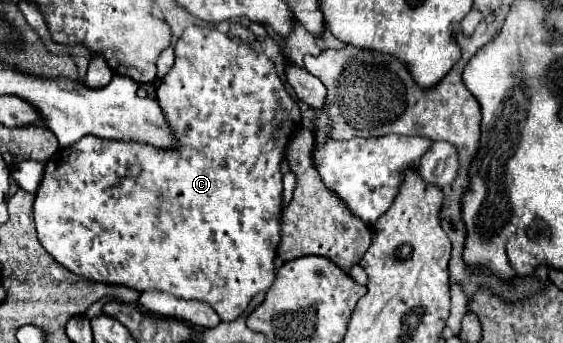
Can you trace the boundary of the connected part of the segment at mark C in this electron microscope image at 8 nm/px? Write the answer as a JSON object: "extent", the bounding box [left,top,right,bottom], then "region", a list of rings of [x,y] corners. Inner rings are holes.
{"extent":[34,26,300,322],"region":[[[190,26],[178,38],[174,48],[176,48],[176,62],[172,70],[160,80],[160,86],[156,90],[156,100],[162,106],[166,120],[180,140],[178,150],[158,150],[148,144],[114,142],[94,136],[80,138],[68,150],[68,156],[66,156],[66,148],[60,148],[46,162],[44,178],[36,190],[36,200],[34,200],[36,232],[42,248],[48,250],[56,258],[56,262],[62,264],[66,270],[70,270],[72,274],[80,274],[82,278],[90,278],[94,282],[120,284],[126,288],[134,288],[138,292],[160,290],[160,292],[170,292],[176,298],[200,300],[210,304],[218,312],[220,320],[232,322],[246,310],[246,306],[258,292],[266,292],[274,282],[274,256],[280,242],[280,212],[282,212],[280,162],[284,160],[284,148],[288,144],[292,130],[300,124],[300,108],[286,92],[270,58],[266,58],[264,54],[256,54],[238,38],[230,38],[228,34],[222,34],[212,28]]]}

